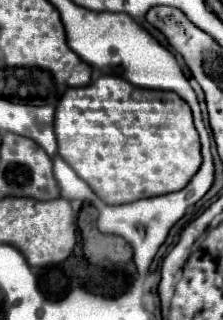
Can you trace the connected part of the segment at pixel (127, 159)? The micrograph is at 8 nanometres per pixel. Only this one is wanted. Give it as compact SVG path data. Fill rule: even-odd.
M102 75L88 87L69 88L62 95L56 107L56 137L58 155L108 205L122 205L180 191L202 165L200 137L188 103L172 91L138 89L114 75Z

